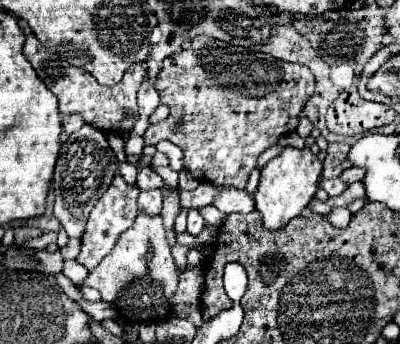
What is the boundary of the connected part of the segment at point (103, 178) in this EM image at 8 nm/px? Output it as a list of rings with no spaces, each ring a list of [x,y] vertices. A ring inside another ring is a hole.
[[[92,128],[92,140],[86,140],[86,132],[78,130],[70,134],[68,140],[60,146],[60,154],[52,178],[54,194],[56,194],[54,216],[60,220],[64,232],[70,238],[82,238],[88,214],[94,208],[94,204],[100,200],[98,196],[102,196],[106,188],[112,184],[116,170],[118,170],[118,160],[112,148],[108,146],[106,136],[96,128]]]

